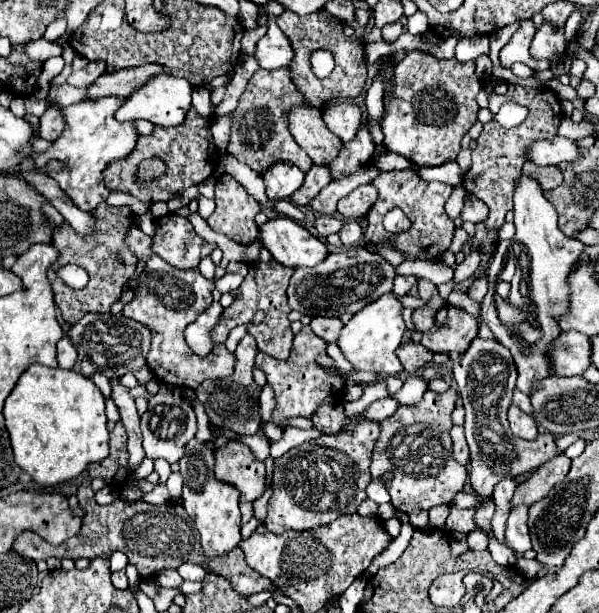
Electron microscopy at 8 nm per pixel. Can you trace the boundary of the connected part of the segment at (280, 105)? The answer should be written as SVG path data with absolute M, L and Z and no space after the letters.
M258 69L248 79L248 85L238 99L238 107L230 113L232 127L228 153L238 161L246 163L248 167L252 167L260 175L278 161L292 163L306 173L312 167L312 159L298 147L298 143L294 143L294 137L288 131L288 111L296 105L306 105L306 101L304 97L300 97L296 87L292 87L288 69Z

